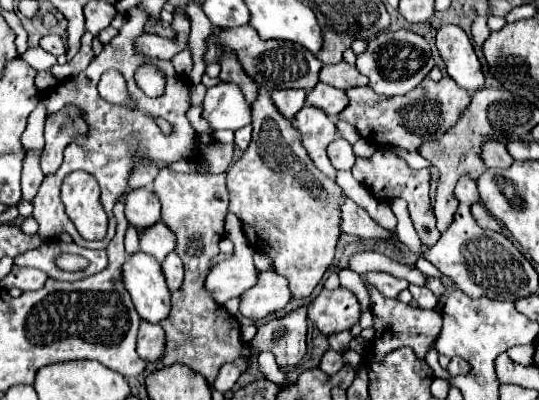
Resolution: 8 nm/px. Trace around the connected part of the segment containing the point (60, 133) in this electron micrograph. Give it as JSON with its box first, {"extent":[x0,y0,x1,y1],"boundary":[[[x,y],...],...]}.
{"extent":[40,105,90,175],"boundary":[[[66,105],[46,117],[46,145],[40,159],[44,175],[52,175],[62,165],[62,151],[66,149],[66,143],[80,139],[82,135],[86,135],[86,131],[90,131],[90,125],[86,123],[84,115],[78,113],[76,107]]]}

